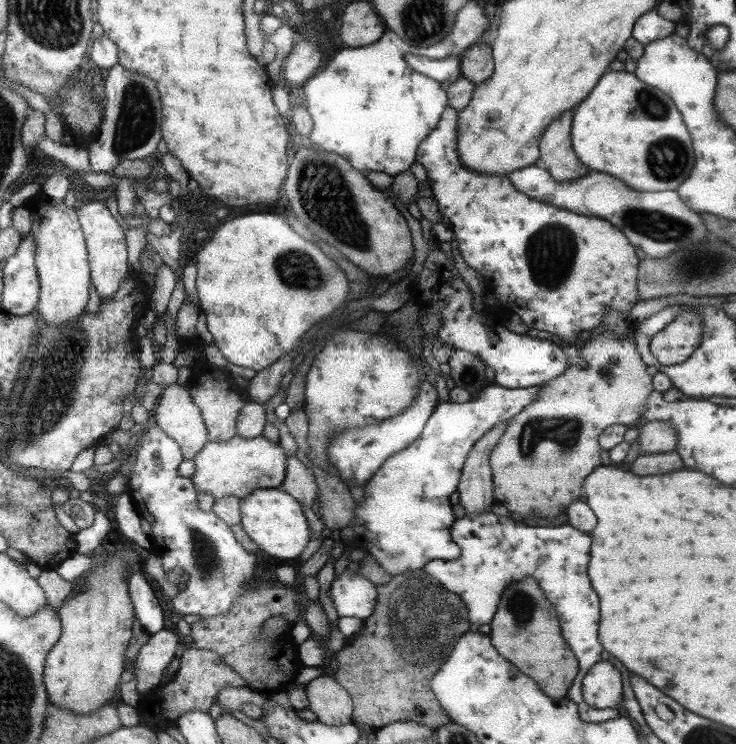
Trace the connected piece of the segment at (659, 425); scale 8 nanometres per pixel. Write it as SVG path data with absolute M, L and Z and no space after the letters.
M652 420L639 427L640 455L666 453L676 448L679 432L672 422Z

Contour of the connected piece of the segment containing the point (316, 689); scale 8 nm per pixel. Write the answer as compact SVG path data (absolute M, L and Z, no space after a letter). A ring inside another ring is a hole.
M321 675L306 685L310 699L308 710L318 715L318 722L327 726L350 724L352 700L335 678Z

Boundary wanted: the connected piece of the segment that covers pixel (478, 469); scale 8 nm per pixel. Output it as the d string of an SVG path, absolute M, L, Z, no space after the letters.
M508 420L500 422L490 433L484 434L467 457L463 480L460 481L459 504L466 514L488 514L496 503L494 471L491 469L491 454L497 448Z

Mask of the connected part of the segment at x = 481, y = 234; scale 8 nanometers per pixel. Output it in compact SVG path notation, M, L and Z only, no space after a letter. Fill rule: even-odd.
M449 104L448 108L442 112L436 128L420 142L418 150L416 150L416 161L418 164L424 166L427 178L432 180L431 191L439 205L440 214L445 218L451 232L456 236L453 244L455 245L457 259L472 267L483 276L487 284L486 293L492 293L498 299L504 315L516 314L516 316L520 316L520 320L528 326L528 330L536 328L536 330L546 330L546 332L556 334L556 336L559 336L563 340L561 345L563 347L578 344L576 336L580 332L584 332L584 330L591 332L592 328L596 328L600 322L604 322L604 317L608 316L608 307L618 311L630 312L630 308L634 307L639 298L638 276L640 260L636 254L634 244L630 242L627 235L624 235L618 228L614 228L612 226L613 223L605 219L576 214L575 211L569 211L554 206L551 203L538 202L522 191L516 190L515 184L508 176L483 175L482 173L476 173L476 171L470 171L470 169L462 165L462 161L460 161L460 157L456 153L458 152L458 147L456 147L456 132L458 132L458 111Z

